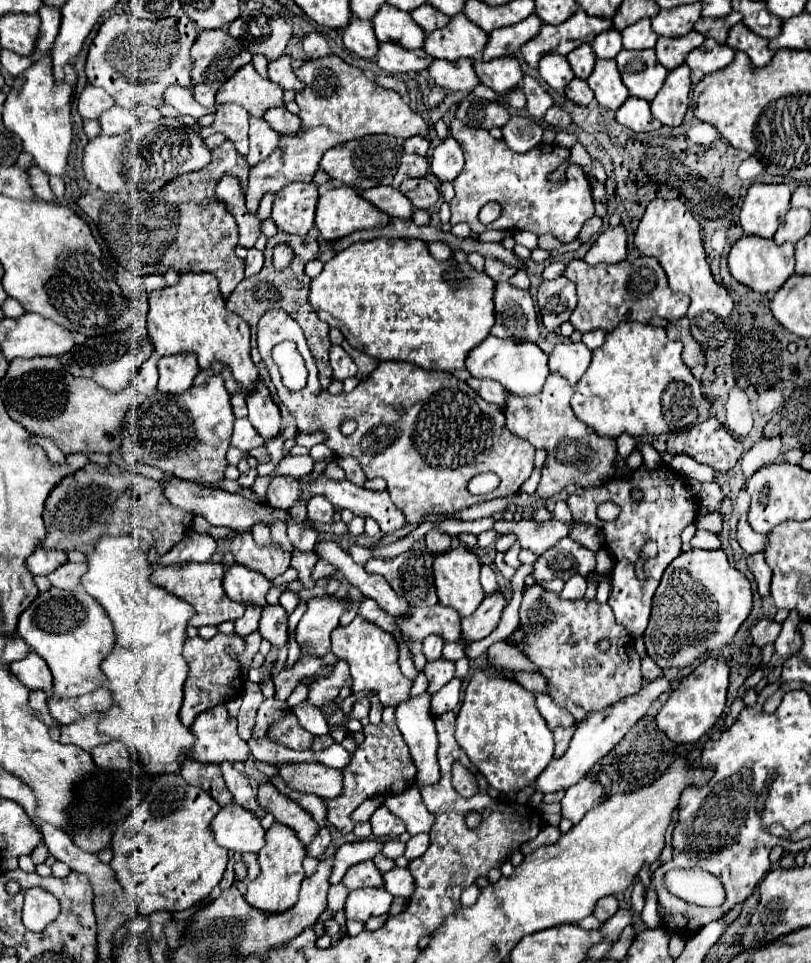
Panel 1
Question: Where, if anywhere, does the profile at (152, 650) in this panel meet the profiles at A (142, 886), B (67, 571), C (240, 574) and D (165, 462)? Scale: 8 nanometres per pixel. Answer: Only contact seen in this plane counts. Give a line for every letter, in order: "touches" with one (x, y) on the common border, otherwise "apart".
A: touches (167, 773)
B: touches (82, 574)
C: apart
D: apart

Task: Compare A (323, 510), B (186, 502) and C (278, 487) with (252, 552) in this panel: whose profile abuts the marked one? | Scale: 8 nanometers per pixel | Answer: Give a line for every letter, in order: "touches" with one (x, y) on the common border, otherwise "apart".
A: apart
B: touches (243, 531)
C: apart

